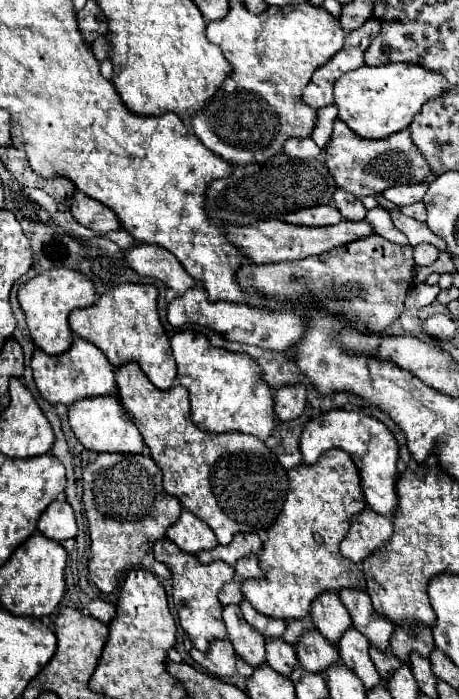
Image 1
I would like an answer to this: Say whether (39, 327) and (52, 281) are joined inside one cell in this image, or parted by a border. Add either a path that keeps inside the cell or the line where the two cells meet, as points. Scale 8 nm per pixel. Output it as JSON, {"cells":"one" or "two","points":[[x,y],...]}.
{"cells":"one","points":[[42,319],[44,307]]}

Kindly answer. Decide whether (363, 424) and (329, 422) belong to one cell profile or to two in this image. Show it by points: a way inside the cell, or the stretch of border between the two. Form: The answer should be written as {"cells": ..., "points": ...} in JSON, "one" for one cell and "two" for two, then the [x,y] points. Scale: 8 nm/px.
{"cells":"one","points":[[337,428]]}

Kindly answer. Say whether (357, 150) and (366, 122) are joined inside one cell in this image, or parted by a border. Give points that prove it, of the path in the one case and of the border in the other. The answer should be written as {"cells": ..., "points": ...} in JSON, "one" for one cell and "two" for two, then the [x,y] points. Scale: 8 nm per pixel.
{"cells":"two","points":[[337,118],[344,121],[358,137],[361,137],[361,140],[384,140],[386,137],[391,137],[402,131],[402,129],[408,128]]}

